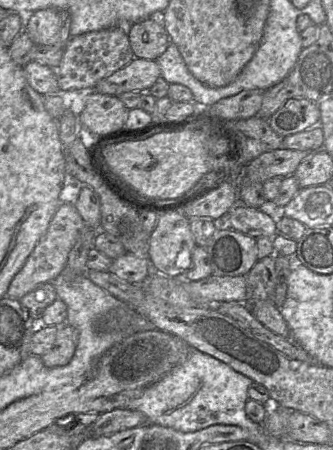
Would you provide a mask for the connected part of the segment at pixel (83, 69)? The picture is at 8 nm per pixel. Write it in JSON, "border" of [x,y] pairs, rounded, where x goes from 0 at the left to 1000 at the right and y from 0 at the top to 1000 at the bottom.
{"border":[[[333,60],[216,82],[204,89],[186,133],[165,153],[177,200],[279,200],[294,180],[366,153],[402,129],[384,64]]]}

